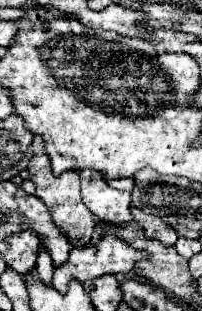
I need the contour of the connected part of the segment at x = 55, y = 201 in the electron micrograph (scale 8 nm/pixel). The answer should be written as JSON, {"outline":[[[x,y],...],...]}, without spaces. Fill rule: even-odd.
{"outline":[[[35,154],[31,160],[29,160],[29,180],[37,186],[37,192],[35,196],[39,196],[45,206],[49,208],[51,212],[51,218],[55,222],[55,226],[69,238],[69,242],[73,246],[85,246],[91,236],[93,236],[93,230],[95,230],[95,216],[93,212],[81,202],[81,194],[79,194],[79,188],[81,188],[81,176],[77,170],[69,170],[65,174],[59,174],[55,176],[51,172],[51,162],[49,162],[49,156],[47,154]]]}

